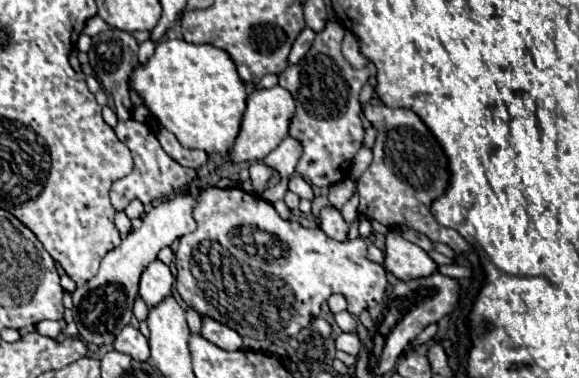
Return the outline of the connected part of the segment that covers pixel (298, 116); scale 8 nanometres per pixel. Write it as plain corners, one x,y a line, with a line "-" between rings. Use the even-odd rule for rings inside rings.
328,22
326,28
316,34
308,54
298,64
290,64
288,70
278,76
278,84
286,88
296,102
296,112
290,122
290,136
302,144
296,172
318,188
328,188
332,182
336,184
348,176
352,158
360,150
364,138
358,92
368,76
376,74
372,64
360,70
348,64
340,50
344,34
346,30
340,24

